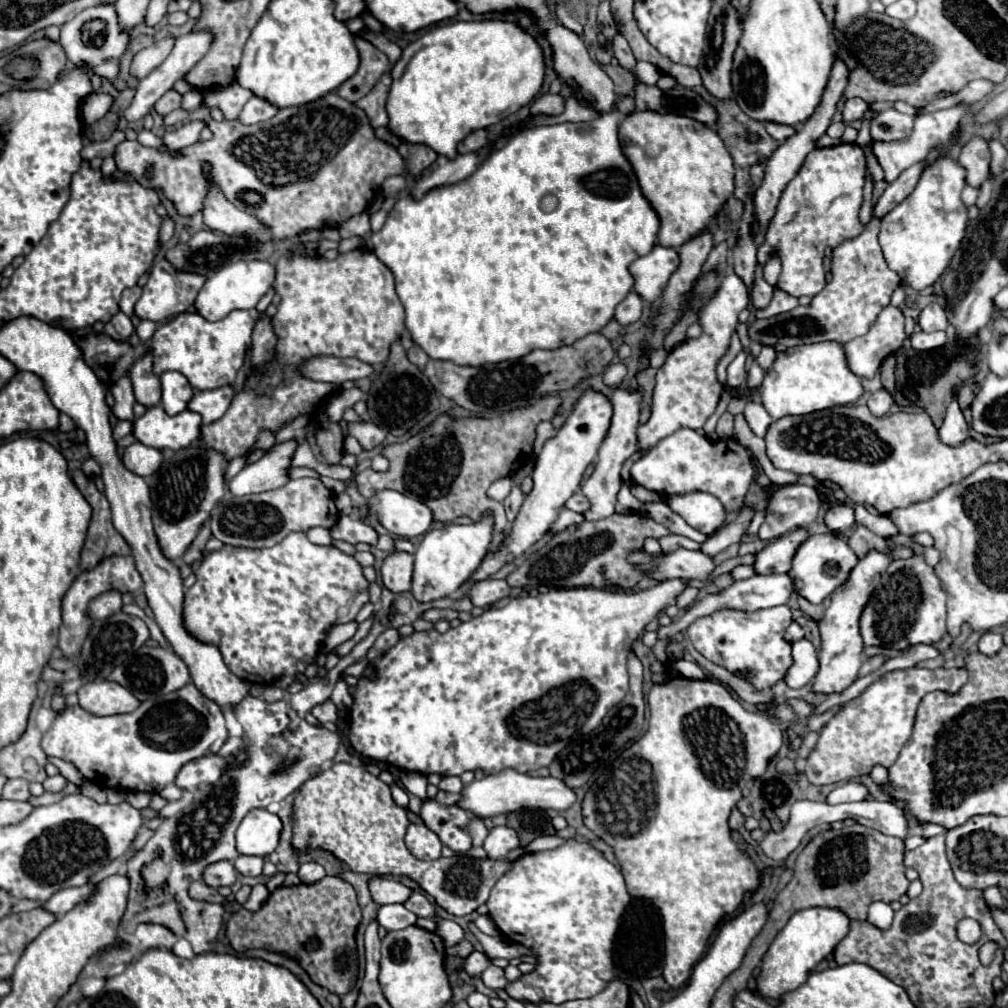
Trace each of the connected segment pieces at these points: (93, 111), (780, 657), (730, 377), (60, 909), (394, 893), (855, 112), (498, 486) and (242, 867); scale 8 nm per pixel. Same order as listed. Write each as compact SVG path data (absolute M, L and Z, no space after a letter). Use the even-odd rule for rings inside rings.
M91 93L83 103L81 103L81 115L85 125L95 123L101 119L113 105L113 97L107 93Z
M787 605L759 609L753 613L721 609L695 619L687 627L687 635L701 655L725 667L729 673L753 673L749 683L753 683L755 691L765 691L773 687L777 681L785 679L789 667L793 665L791 643L783 639L783 633L791 621L791 609Z
M739 353L727 367L727 385L737 389L743 387L747 379L747 371L745 371L745 353Z
M81 885L81 887L61 889L49 901L41 903L41 909L51 911L53 915L59 917L59 915L67 913L71 907L75 907L79 901L85 901L87 897L91 897L91 893L93 893L93 885Z
M375 877L369 883L369 891L373 901L379 905L389 905L389 903L405 903L411 897L411 889L403 883L399 883L393 877Z
M847 99L845 107L843 107L843 121L851 123L855 119L861 119L865 115L865 111L869 109L869 105L863 99Z
M509 477L497 479L497 481L493 481L491 487L487 489L487 497L493 499L493 501L503 501L503 499L509 495L511 487L513 487L513 481L511 481Z
M239 855L235 859L235 869L243 875L249 875L249 877L257 877L261 875L263 871L263 857L247 857L247 855Z

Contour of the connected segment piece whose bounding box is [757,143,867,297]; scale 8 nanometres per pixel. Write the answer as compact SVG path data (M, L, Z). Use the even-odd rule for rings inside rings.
M843 143L827 149L815 147L807 155L799 173L785 187L777 213L769 223L767 241L757 251L759 263L767 263L771 255L781 257L783 269L777 287L793 297L813 297L825 287L825 251L849 237L857 237L863 231L863 225L859 223L859 209L863 203L865 173L865 153L855 143Z

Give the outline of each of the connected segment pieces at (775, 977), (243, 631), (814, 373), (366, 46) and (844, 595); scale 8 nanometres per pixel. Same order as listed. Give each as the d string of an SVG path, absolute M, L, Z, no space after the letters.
M809 907L797 911L769 945L769 951L763 959L761 975L757 977L759 993L769 999L779 999L785 991L797 989L807 979L807 973L813 971L813 967L821 959L825 959L847 935L849 921L851 919L841 909L831 907Z
M289 533L281 543L273 545L273 547L267 547L267 549L235 549L231 545L223 545L223 549L219 551L213 551L209 553L199 569L195 571L197 575L197 581L193 587L189 587L185 591L185 599L183 599L183 627L187 629L187 633L191 637L195 637L197 641L201 643L209 643L209 645L215 645L221 655L223 655L223 661L227 665L227 669L237 675L239 679L245 679L249 683L259 683L259 685L267 685L267 683L273 683L277 677L283 677L283 675L299 675L305 671L305 667L315 661L317 653L319 653L319 647L323 643L323 639L327 637L327 631L341 621L341 609L343 607L349 607L351 601L361 593L361 591L367 591L369 589L369 581L363 577L363 567L353 559L353 555L345 555L343 551L339 551L337 547L333 545L327 545L327 547L321 547L321 545L313 545L305 533Z
M825 341L779 351L777 359L765 373L759 395L767 413L773 419L781 419L785 415L807 415L821 409L855 403L863 395L863 385L861 379L847 369L843 347L835 341Z
M355 37L355 45L357 45L359 57L361 57L359 69L355 71L353 77L343 81L335 91L339 97L343 97L351 103L365 97L375 87L375 83L385 73L385 69L389 69L387 55L383 51L379 51L373 43L369 43L363 37Z
M871 551L851 571L851 577L847 579L847 585L843 585L843 589L837 589L835 595L831 597L829 609L817 621L819 623L819 633L821 633L821 651L819 651L821 669L819 669L817 677L813 679L813 683L815 683L813 691L825 693L825 695L837 693L837 691L847 689L857 679L857 671L861 667L863 647L865 647L863 639L861 639L861 633L859 633L859 617L861 617L861 611L865 609L873 589L879 585L881 575L887 571L891 561L893 561L891 553Z

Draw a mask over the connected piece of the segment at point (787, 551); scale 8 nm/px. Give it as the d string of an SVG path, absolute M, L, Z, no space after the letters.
M799 527L795 531L791 531L789 535L777 537L773 539L761 553L757 553L757 561L755 561L755 569L759 575L767 575L767 573L787 573L791 569L791 561L793 555L797 551L797 547L809 537L805 527Z

